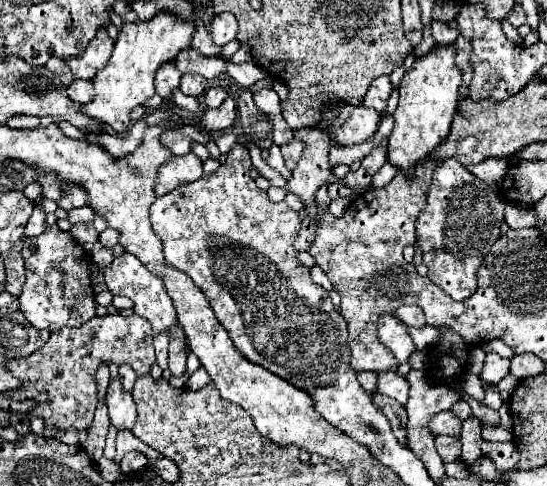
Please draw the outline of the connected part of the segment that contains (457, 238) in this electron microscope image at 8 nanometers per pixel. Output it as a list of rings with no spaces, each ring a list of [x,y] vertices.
[[[446,159],[436,167],[426,207],[416,221],[416,243],[428,267],[428,279],[448,295],[457,295],[457,301],[463,301],[476,291],[476,271],[490,253],[490,245],[500,237],[504,207],[502,195],[474,177],[456,159]]]

